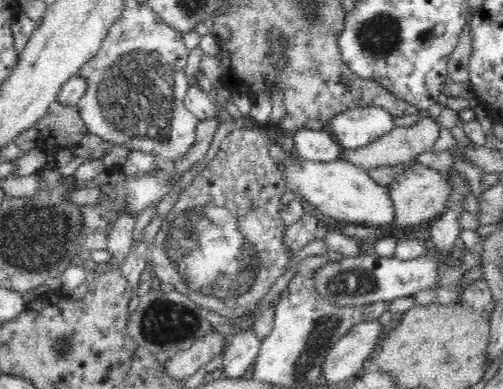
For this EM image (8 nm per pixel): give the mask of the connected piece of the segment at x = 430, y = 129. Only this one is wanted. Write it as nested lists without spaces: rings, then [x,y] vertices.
[[[417,118],[412,122],[399,123],[389,134],[384,135],[376,142],[364,146],[364,148],[343,149],[340,158],[354,163],[364,169],[376,168],[379,166],[394,166],[403,162],[408,162],[418,154],[424,152],[432,152],[438,138],[440,138],[441,125],[437,122],[436,118]]]

